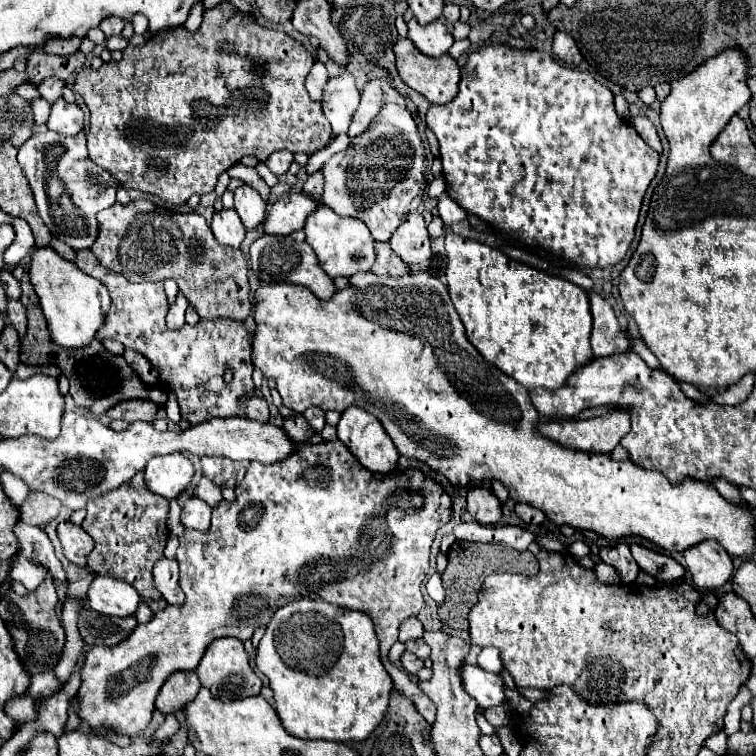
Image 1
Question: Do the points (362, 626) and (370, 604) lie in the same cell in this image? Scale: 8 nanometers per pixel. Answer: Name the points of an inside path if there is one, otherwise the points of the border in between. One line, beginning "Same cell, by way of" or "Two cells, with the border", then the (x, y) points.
Two cells, with the border (314, 600), (327, 601), (332, 605), (363, 611), (368, 615), (375, 625), (382, 663), (385, 670), (390, 674)

